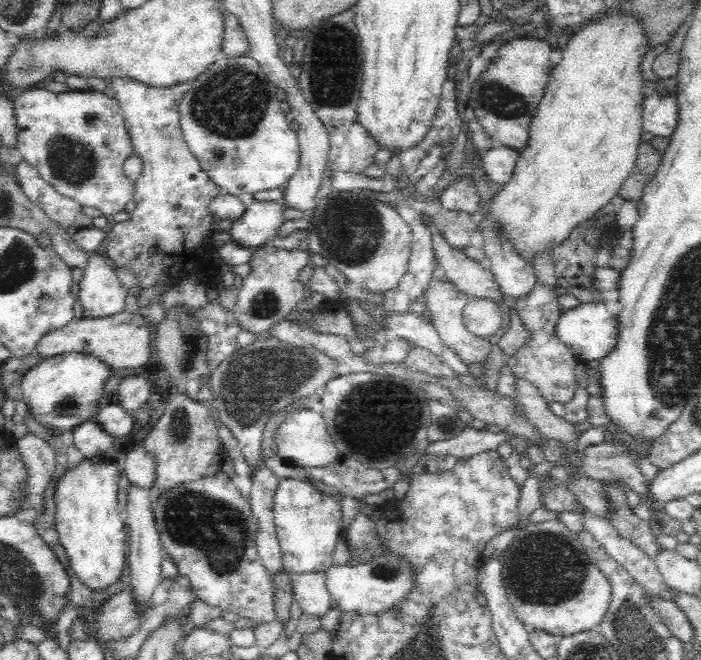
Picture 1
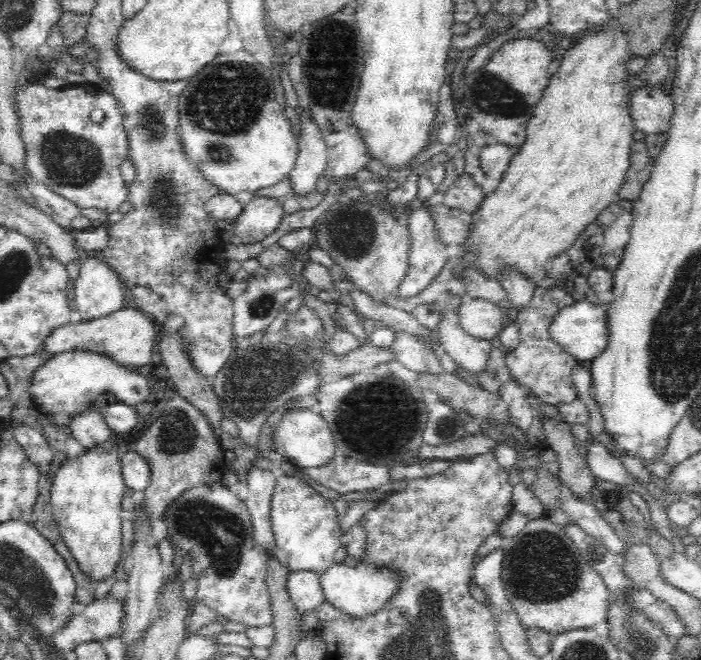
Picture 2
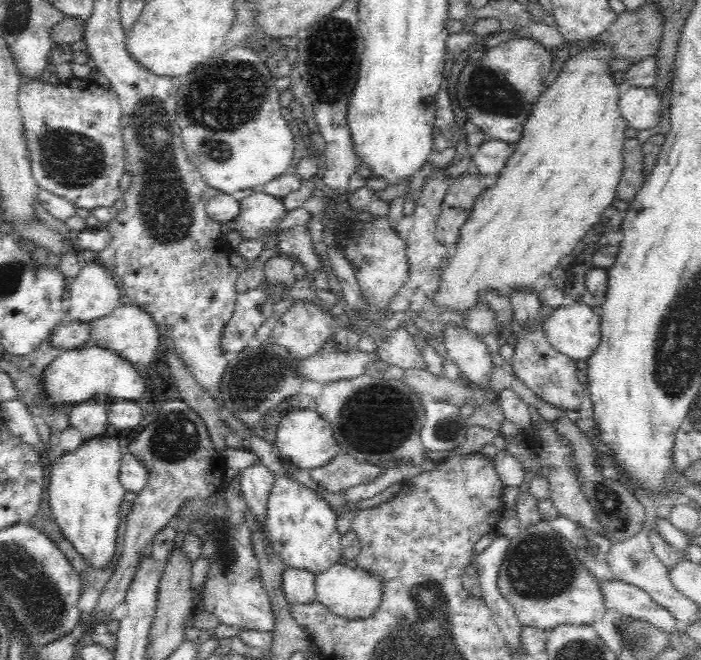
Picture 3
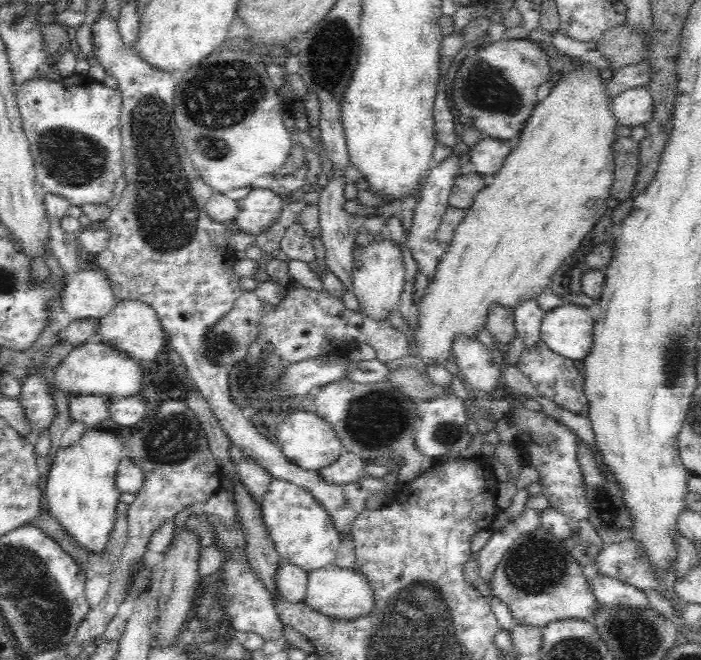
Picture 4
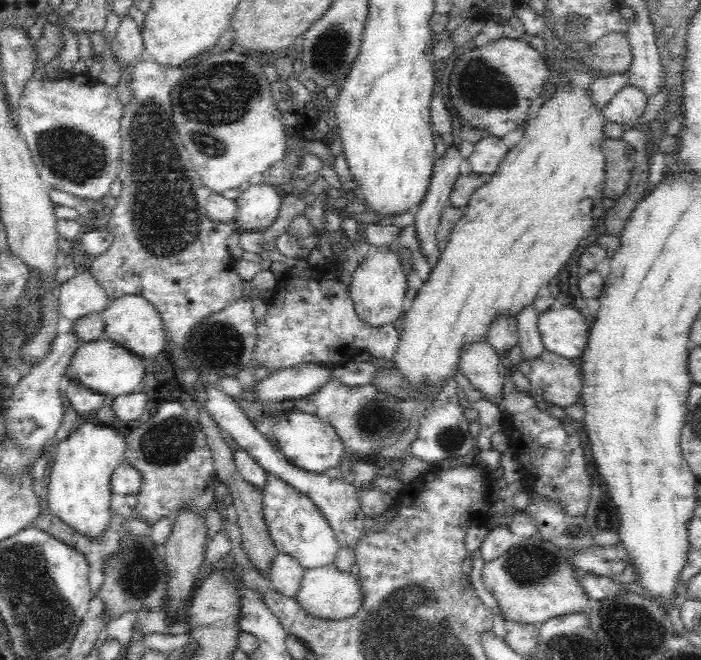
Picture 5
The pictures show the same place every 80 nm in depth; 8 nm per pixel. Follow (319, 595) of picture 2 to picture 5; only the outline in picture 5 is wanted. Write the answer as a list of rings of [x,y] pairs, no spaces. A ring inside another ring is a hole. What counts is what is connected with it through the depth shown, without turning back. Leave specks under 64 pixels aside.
[[[276,552],[275,560],[266,574],[268,586],[286,597],[294,597],[297,594],[304,568],[298,560],[282,552]]]

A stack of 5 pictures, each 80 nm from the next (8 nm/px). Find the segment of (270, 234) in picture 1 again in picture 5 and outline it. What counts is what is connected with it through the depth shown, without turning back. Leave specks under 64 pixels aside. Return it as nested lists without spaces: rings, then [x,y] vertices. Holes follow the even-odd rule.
[[[251,182],[235,200],[237,215],[234,221],[249,231],[268,228],[276,220],[281,207],[282,191],[258,182]]]

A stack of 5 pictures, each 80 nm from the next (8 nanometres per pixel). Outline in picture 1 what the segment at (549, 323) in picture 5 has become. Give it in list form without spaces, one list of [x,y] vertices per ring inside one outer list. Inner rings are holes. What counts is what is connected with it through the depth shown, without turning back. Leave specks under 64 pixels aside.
[[[584,302],[564,311],[556,324],[556,338],[560,339],[578,360],[587,362],[600,360],[614,348],[616,344],[617,319],[620,303],[616,302]]]

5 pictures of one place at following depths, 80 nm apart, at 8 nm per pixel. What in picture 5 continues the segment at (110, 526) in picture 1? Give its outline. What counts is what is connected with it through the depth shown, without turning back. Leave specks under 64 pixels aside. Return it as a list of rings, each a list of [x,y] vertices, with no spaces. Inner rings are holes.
[[[71,380],[66,388],[66,396],[72,408],[85,416],[84,422],[56,446],[48,485],[48,505],[52,513],[66,525],[76,528],[77,532],[90,539],[98,539],[110,521],[110,477],[114,469],[125,462],[126,429],[88,418],[103,405],[102,395],[81,382]]]

